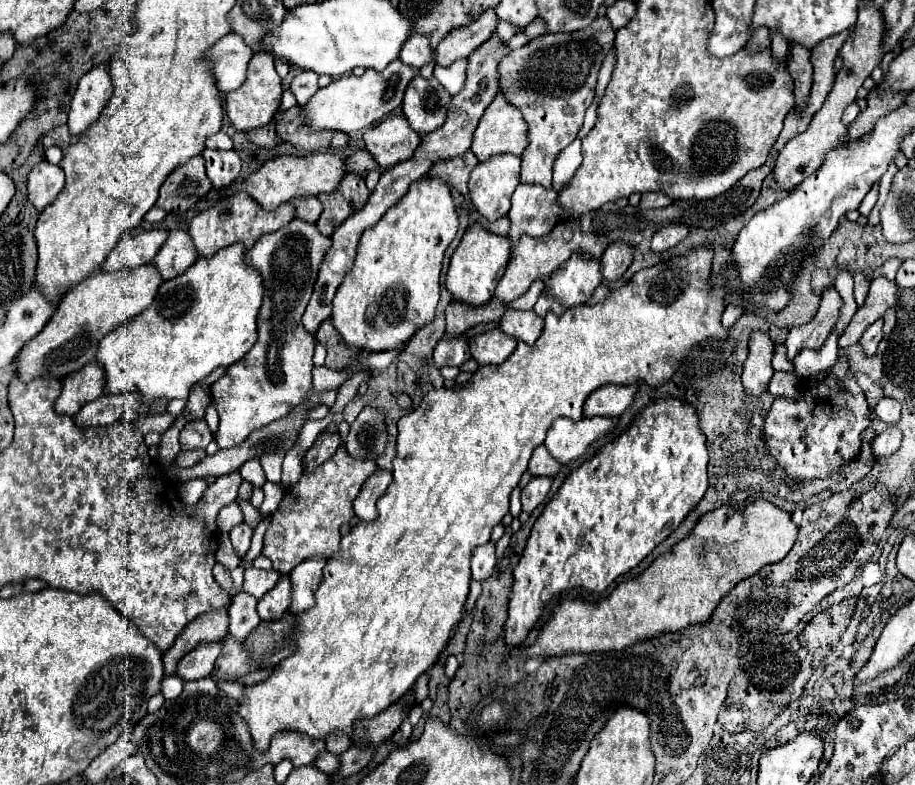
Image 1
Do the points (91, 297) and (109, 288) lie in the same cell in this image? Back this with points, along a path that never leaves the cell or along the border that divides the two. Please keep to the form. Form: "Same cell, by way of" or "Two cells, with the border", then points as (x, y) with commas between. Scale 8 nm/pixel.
Same cell, by way of (100, 290)

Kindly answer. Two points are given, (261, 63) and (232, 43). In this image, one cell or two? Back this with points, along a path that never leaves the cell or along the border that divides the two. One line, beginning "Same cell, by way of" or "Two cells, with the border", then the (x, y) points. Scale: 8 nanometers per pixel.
Two cells, with the border (227, 95), (234, 90), (239, 90), (240, 86), (246, 83), (248, 66), (255, 53)

